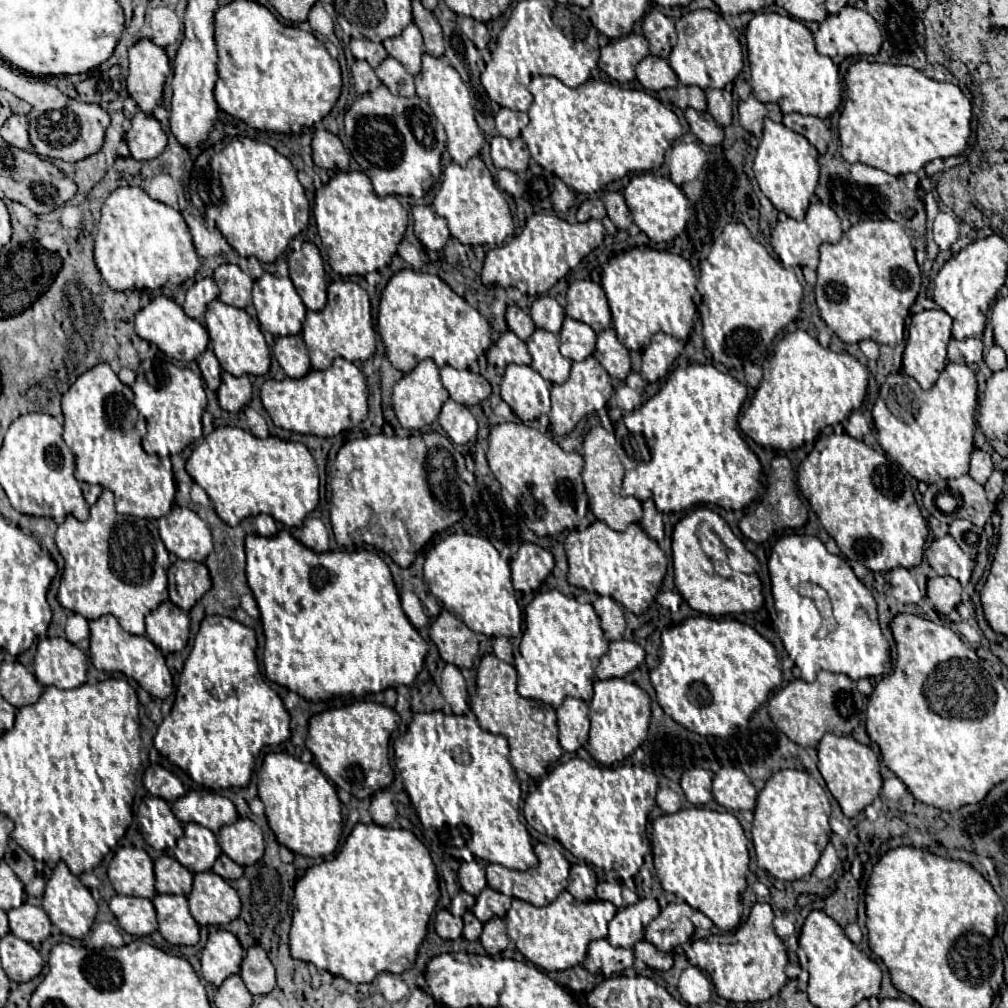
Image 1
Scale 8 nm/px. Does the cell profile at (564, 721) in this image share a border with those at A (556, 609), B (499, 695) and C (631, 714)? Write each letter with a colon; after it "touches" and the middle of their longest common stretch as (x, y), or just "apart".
A: touches (572, 697)
B: touches (561, 745)
C: touches (589, 724)

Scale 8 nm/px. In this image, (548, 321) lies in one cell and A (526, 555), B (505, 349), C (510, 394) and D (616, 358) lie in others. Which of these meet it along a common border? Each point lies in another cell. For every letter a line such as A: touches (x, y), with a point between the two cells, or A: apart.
A: apart
B: apart
C: apart
D: apart

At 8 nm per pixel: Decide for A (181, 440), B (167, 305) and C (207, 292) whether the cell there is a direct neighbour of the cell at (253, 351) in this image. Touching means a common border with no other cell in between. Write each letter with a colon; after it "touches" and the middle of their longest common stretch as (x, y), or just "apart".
A: apart
B: touches (208, 333)
C: touches (206, 308)

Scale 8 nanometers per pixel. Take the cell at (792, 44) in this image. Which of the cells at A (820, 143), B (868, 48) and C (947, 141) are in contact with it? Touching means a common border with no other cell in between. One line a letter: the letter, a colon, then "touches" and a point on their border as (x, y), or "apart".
A: touches (805, 114)
B: touches (818, 51)
C: touches (844, 90)

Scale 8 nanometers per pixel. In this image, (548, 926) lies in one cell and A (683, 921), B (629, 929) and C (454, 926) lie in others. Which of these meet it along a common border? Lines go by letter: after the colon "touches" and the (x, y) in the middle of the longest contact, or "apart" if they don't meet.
A: apart
B: touches (608, 923)
C: apart

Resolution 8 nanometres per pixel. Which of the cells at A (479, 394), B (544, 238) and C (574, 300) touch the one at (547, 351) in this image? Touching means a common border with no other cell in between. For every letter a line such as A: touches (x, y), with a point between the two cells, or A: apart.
A: apart
B: apart
C: apart

